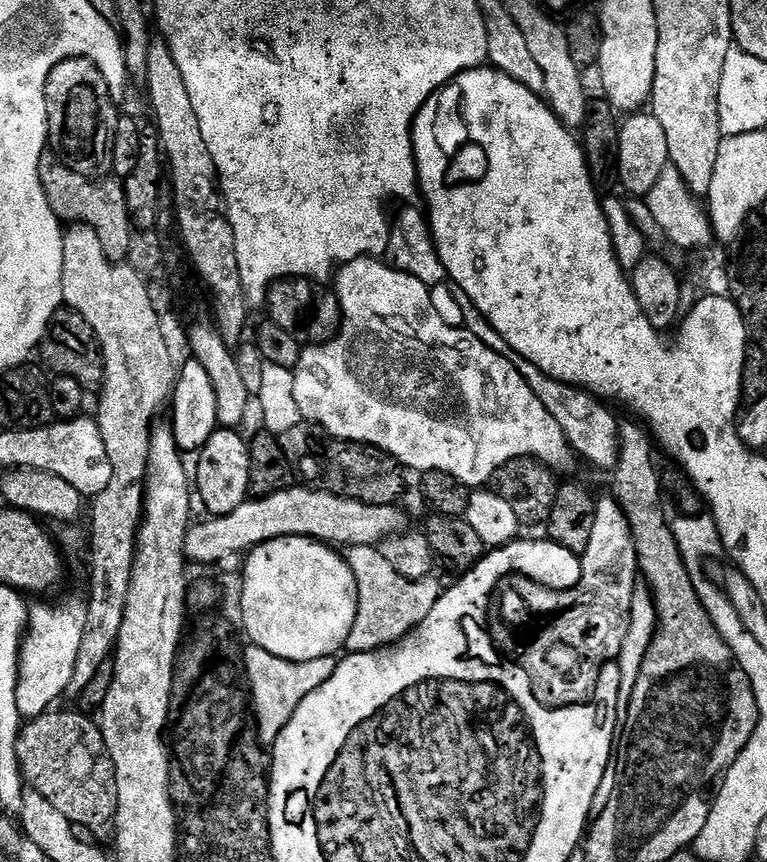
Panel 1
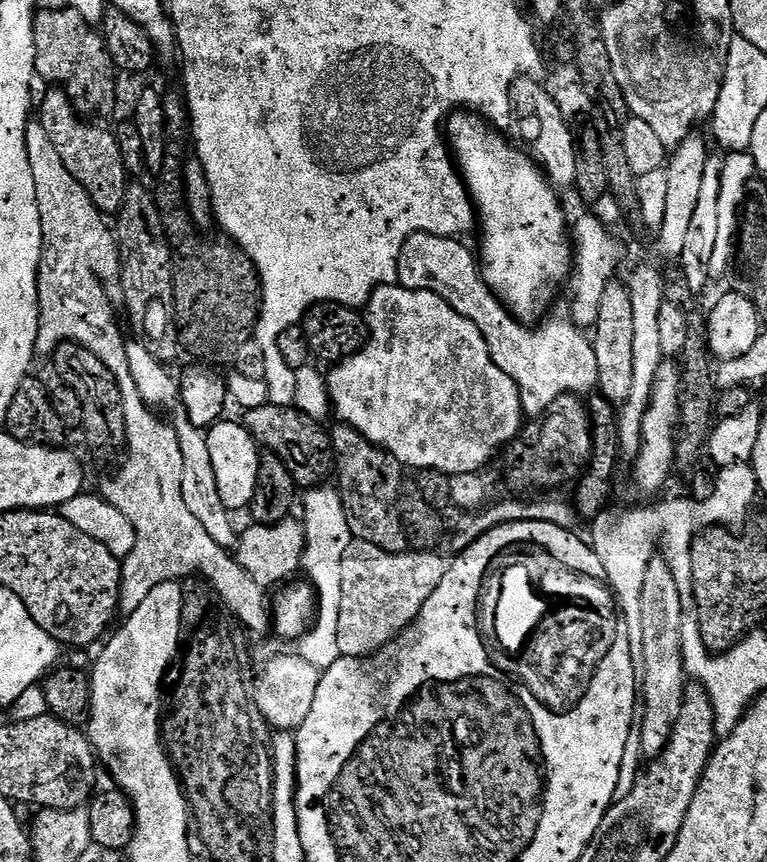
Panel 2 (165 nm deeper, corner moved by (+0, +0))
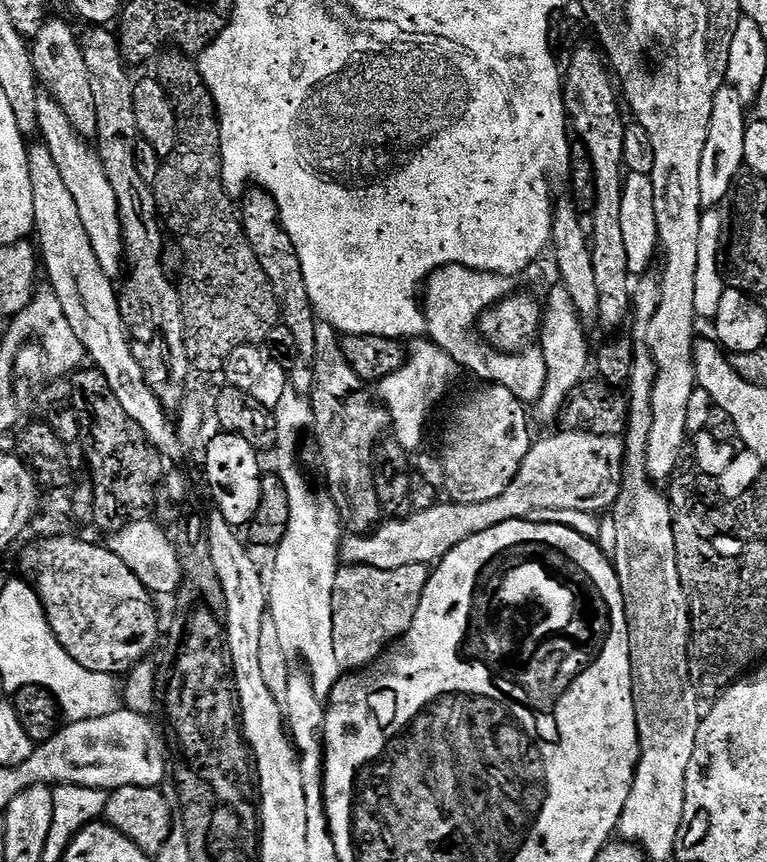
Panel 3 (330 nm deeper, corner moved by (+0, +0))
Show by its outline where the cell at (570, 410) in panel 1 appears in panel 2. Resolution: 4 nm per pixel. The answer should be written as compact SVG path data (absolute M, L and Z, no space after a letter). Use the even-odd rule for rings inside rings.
M419 232L412 234L403 243L396 259L396 281L402 288L417 291L425 289L438 294L452 308L463 316L472 318L479 332L484 336L492 360L504 374L515 382L520 392L521 411L527 417L540 417L547 413L553 402L566 394L591 393L598 385L598 358L594 353L591 339L569 319L548 320L542 325L525 326L508 311L499 299L490 291L480 273L475 255L455 237L444 237Z

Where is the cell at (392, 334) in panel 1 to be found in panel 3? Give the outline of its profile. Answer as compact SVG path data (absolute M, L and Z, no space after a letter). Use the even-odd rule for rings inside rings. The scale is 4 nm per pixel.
M420 338L413 344L416 345L407 349L405 364L378 384L378 399L388 409L391 431L396 431L395 443L409 450L416 450L423 442L428 415L435 410L436 403L447 394L452 379L458 373L455 361L430 339Z

